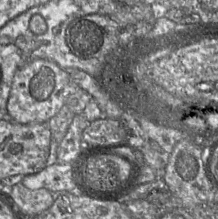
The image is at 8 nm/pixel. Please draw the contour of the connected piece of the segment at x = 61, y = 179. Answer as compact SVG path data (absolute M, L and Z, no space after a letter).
M71 163L46 166L36 174L24 176L22 184L31 190L46 189L51 193L69 192L80 195L72 178Z

